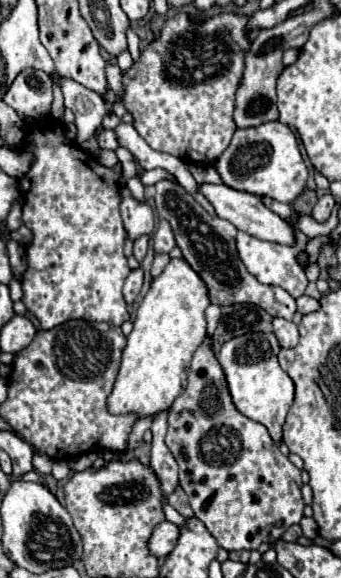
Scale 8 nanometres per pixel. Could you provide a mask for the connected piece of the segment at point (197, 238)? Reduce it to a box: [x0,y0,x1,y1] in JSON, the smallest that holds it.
[156,180,296,320]

